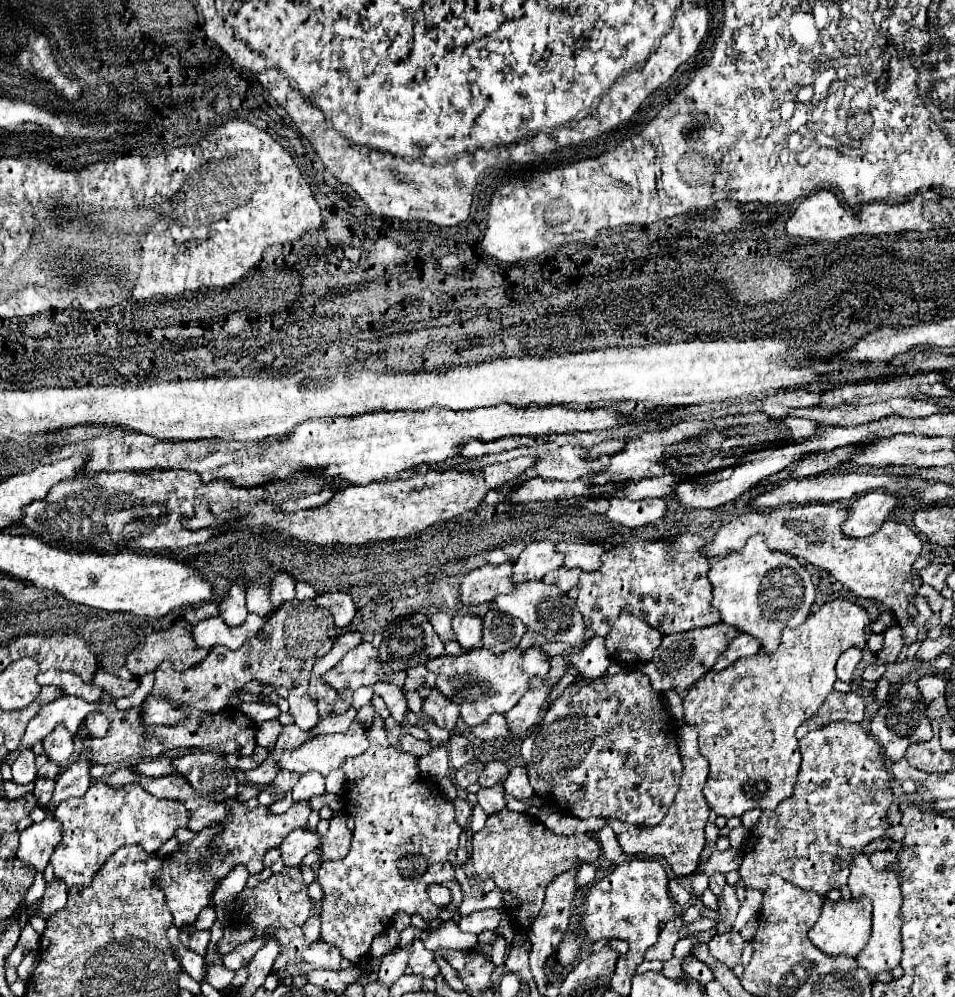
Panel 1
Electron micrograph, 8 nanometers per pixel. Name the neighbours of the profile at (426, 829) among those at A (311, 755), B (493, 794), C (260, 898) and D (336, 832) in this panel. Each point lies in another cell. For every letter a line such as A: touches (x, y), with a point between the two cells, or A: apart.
A: touches (362, 752)
B: apart
C: touches (334, 945)
D: touches (345, 855)

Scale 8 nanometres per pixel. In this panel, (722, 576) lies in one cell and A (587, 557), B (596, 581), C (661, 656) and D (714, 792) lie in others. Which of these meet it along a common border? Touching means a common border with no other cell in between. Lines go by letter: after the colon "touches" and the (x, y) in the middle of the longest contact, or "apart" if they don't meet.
A: apart
B: touches (712, 592)
C: touches (731, 624)
D: touches (777, 645)

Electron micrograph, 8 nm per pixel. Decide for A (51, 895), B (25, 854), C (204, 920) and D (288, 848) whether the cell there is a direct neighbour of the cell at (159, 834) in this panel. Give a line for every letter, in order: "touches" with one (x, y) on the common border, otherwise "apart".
A: touches (62, 881)
B: touches (61, 834)
C: apart
D: apart

